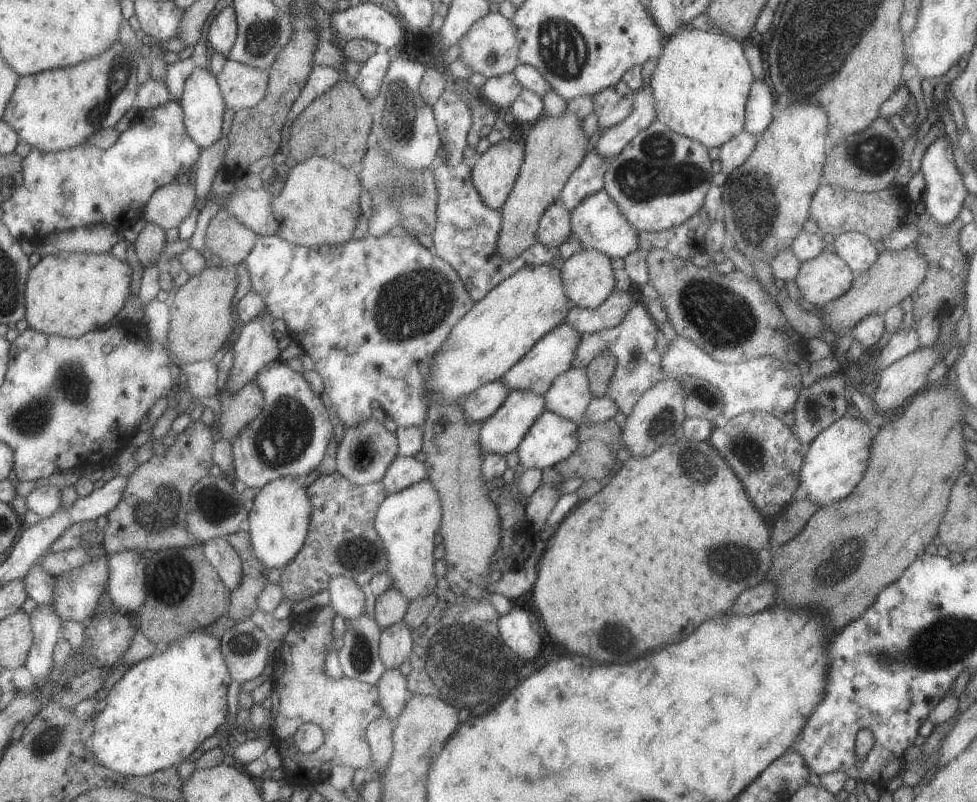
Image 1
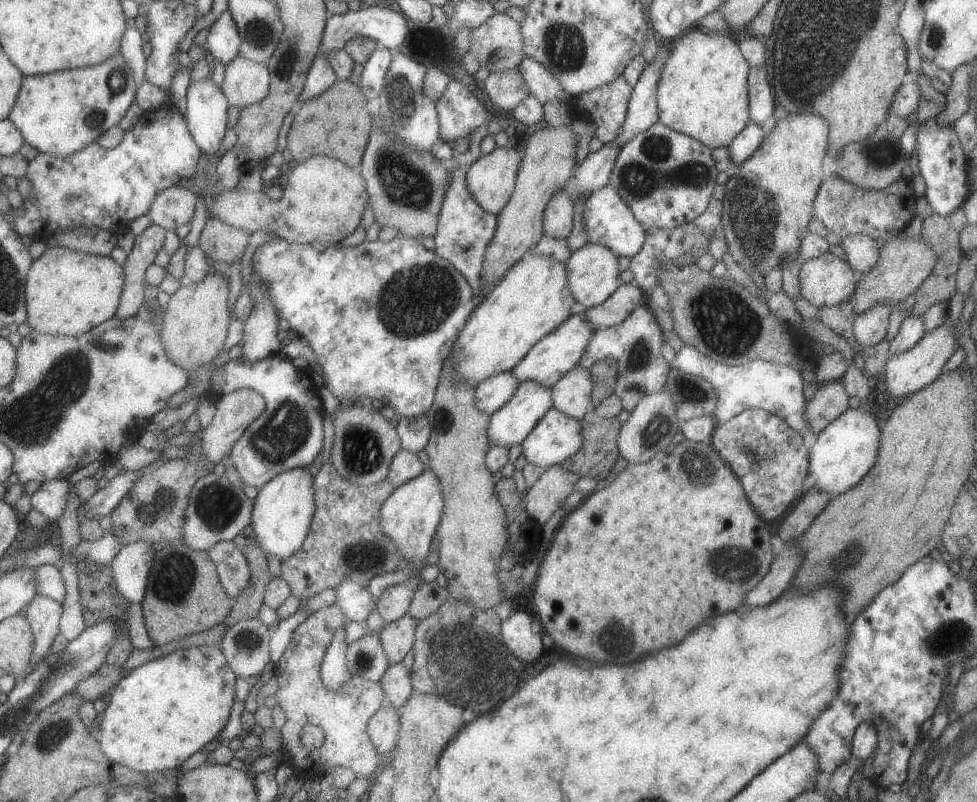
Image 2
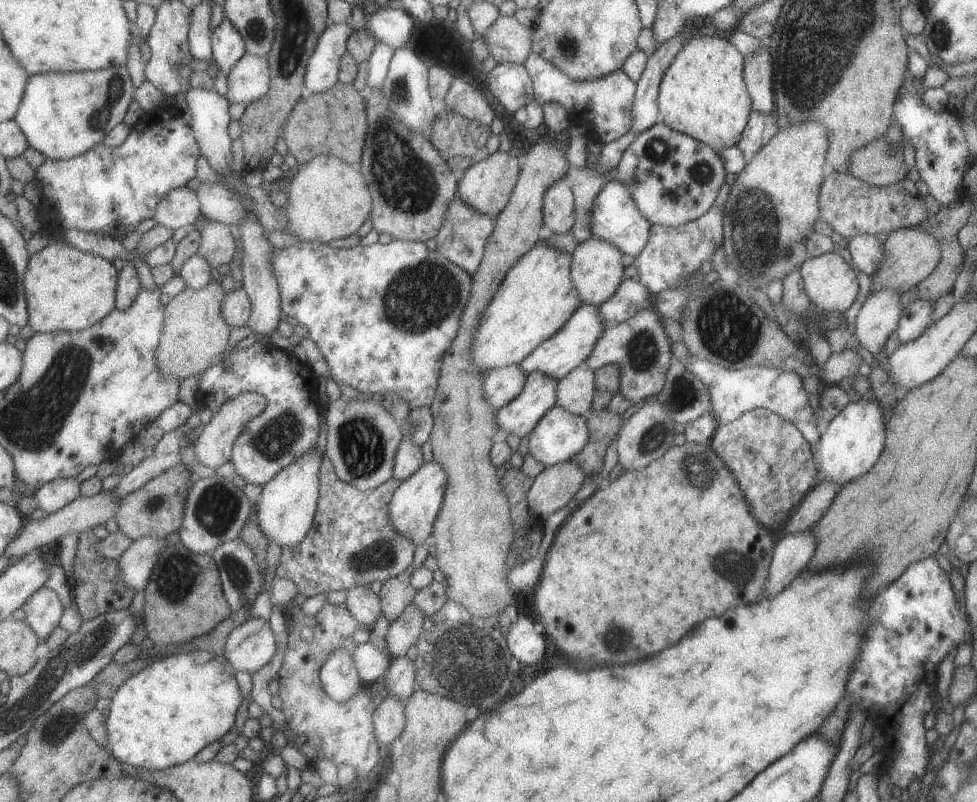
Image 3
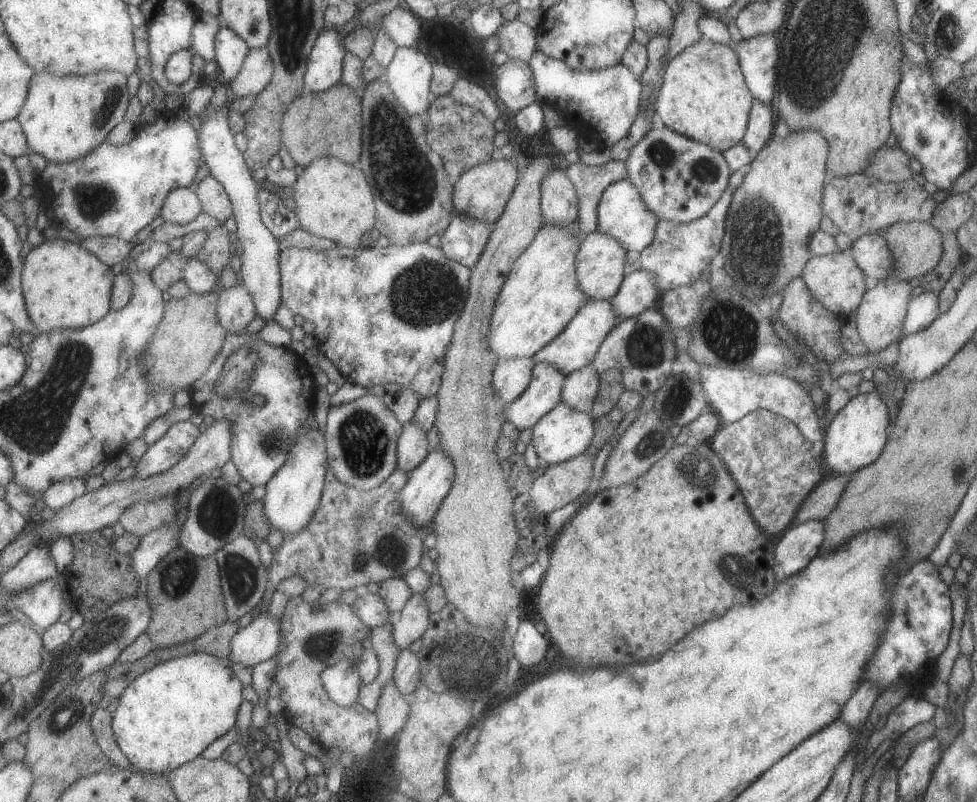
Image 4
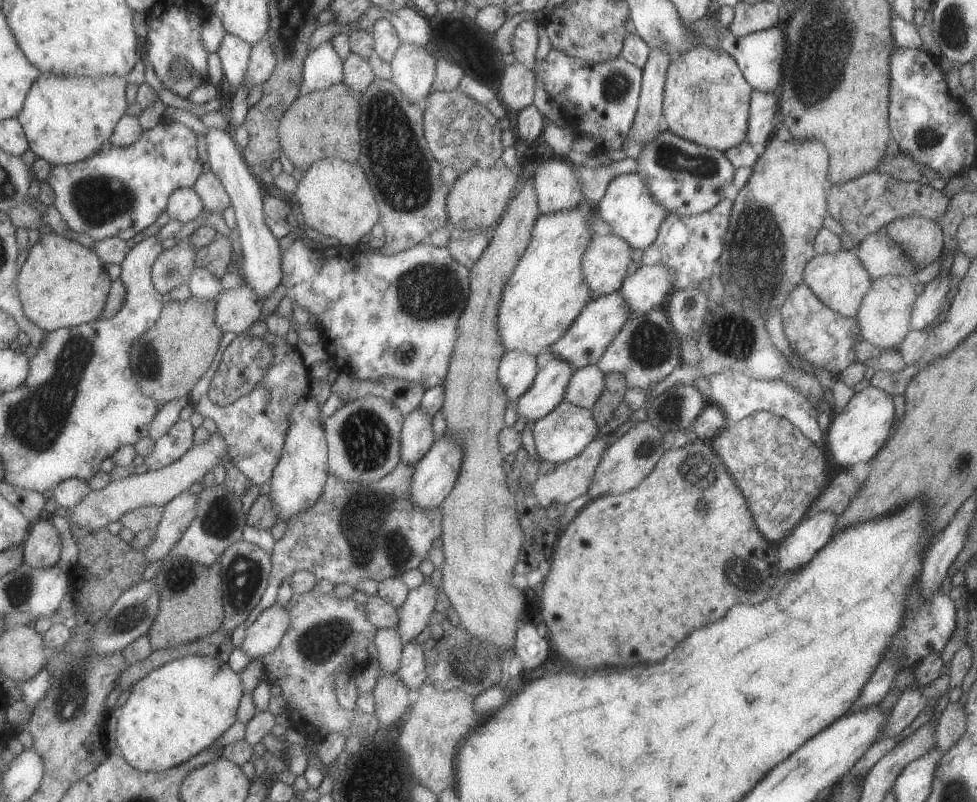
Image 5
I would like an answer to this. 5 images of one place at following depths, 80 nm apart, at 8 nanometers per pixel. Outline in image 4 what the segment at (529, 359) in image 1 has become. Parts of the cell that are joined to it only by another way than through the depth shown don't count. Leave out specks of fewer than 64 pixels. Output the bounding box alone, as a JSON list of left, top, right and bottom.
[531,299,619,374]

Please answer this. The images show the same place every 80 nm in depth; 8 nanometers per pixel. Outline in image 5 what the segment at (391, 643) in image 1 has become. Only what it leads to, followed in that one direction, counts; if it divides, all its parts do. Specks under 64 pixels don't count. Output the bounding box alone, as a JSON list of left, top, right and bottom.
[396,578,441,644]

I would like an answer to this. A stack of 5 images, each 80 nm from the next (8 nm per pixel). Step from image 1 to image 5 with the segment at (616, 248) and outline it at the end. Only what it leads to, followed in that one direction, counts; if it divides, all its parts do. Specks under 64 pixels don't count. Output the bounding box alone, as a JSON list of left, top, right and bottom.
[597,173,668,250]

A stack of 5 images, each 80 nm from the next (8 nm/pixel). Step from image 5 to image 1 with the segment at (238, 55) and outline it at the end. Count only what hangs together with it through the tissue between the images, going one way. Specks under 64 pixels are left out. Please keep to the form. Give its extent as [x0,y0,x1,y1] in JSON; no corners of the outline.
[208,6,236,58]

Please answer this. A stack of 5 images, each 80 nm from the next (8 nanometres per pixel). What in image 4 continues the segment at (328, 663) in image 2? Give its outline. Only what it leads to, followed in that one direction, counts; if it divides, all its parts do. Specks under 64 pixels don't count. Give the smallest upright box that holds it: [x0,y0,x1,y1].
[321,658,362,708]

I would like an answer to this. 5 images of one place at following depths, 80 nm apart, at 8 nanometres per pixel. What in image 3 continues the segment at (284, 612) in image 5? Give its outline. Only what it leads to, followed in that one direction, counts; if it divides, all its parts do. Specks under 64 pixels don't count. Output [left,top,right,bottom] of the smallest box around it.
[225,618,275,674]

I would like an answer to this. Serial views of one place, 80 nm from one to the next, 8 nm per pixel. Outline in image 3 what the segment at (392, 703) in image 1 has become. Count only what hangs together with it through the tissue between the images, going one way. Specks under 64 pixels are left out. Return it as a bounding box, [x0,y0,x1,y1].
[384,655,416,702]

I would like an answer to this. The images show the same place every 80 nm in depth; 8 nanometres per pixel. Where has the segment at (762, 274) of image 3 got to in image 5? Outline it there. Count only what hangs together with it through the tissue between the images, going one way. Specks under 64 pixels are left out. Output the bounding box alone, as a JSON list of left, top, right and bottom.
[717,136,828,318]

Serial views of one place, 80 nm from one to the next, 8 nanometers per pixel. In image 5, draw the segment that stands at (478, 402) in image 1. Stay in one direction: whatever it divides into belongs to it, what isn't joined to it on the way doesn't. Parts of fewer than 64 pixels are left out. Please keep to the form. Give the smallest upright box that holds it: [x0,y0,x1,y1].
[497,350,537,402]

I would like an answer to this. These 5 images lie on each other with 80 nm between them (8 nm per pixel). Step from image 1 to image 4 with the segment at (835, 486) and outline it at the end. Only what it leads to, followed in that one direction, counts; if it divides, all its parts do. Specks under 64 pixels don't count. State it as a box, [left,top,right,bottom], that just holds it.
[818,388,889,475]

